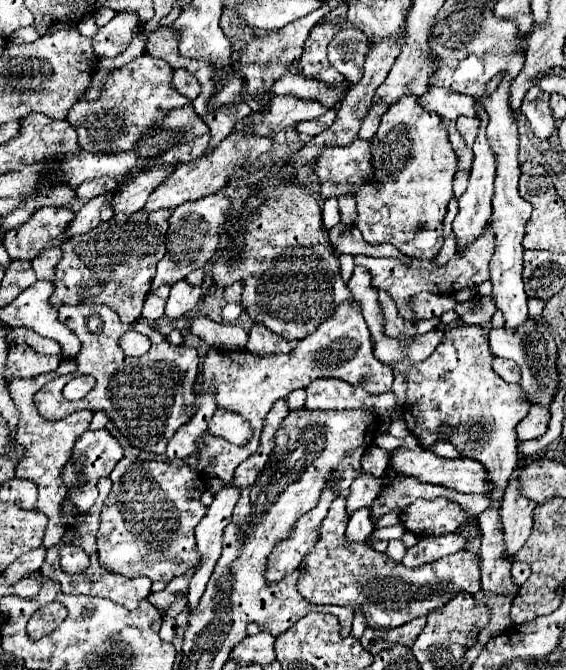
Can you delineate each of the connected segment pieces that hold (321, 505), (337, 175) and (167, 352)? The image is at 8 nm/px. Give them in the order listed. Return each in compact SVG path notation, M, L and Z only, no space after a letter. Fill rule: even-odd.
M328 482L324 486L324 492L316 504L314 510L310 510L308 514L304 514L298 522L296 528L292 532L290 538L286 538L284 542L280 542L274 552L268 558L268 582L278 582L282 580L282 576L294 572L300 562L304 560L304 556L316 546L316 542L320 540L320 524L324 520L324 516L328 514L328 506L330 502L338 498L338 492L334 488L332 482Z
M354 138L352 144L348 144L348 146L328 146L328 148L324 148L314 162L314 174L318 176L322 200L340 198L340 196L346 196L346 194L354 196L358 192L360 184L366 184L368 180L374 180L370 140Z
M60 306L60 322L64 322L82 342L82 348L76 356L78 368L72 374L60 376L52 382L48 382L40 392L36 392L34 402L38 408L38 414L46 420L60 420L70 416L78 410L102 410L114 426L122 432L122 436L140 450L152 452L152 454L164 454L166 444L174 436L174 432L184 426L196 412L194 406L194 382L198 376L198 364L200 356L196 348L190 346L172 346L158 330L150 328L146 322L134 322L134 324L120 324L116 312L112 312L108 306ZM94 310L102 316L104 330L102 334L90 334L86 328L88 312ZM128 330L146 334L152 342L148 354L142 358L130 358L120 348L120 336ZM92 374L96 378L94 390L78 400L68 402L62 396L62 388L68 384L68 380Z

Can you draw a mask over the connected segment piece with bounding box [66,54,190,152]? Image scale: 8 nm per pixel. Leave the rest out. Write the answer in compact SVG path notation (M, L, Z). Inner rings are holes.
M142 54L106 78L102 96L96 102L76 102L66 120L76 128L78 144L86 152L132 150L134 142L152 124L160 122L170 108L186 106L190 100L172 88L172 68L168 62Z

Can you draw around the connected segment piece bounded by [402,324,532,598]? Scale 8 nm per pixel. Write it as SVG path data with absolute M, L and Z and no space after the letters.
M442 326L444 330L444 340L442 344L434 350L432 356L428 356L424 362L414 364L408 370L408 398L402 406L402 416L406 420L406 426L414 436L420 440L422 448L430 448L434 442L440 440L440 428L448 426L452 430L448 442L460 450L462 458L472 458L478 460L480 464L486 466L488 472L488 500L490 506L478 516L478 528L482 536L482 546L480 546L480 570L482 570L482 588L494 594L506 594L514 598L518 594L518 586L510 578L510 566L512 562L508 560L508 554L504 552L504 528L500 520L500 500L504 496L504 490L508 486L508 478L518 466L518 438L516 438L516 424L524 420L524 416L530 410L530 402L526 392L522 392L520 384L508 384L504 382L492 368L492 350L488 346L488 334L480 326Z

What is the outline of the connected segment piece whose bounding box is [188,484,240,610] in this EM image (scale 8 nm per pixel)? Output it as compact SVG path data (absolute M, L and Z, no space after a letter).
M234 484L224 486L214 502L210 504L206 516L200 520L196 526L196 540L198 540L198 552L200 552L200 564L196 568L194 578L190 580L190 592L188 592L188 602L190 610L196 608L200 602L200 596L204 594L204 588L208 584L208 578L220 558L222 552L222 534L224 528L228 526L232 518L232 510L240 498L240 488Z

